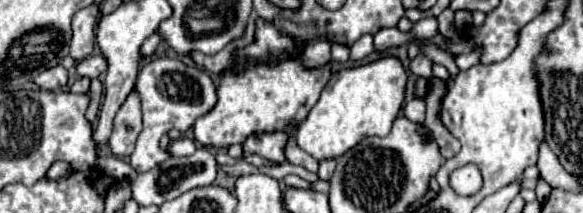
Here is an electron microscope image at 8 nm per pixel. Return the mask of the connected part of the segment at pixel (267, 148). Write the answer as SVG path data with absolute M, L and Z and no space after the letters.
M283 132L251 136L251 138L247 138L245 144L243 144L243 154L245 154L245 156L259 154L269 166L277 166L277 164L285 162L285 156L283 156L285 140L287 140L287 136L285 136Z

